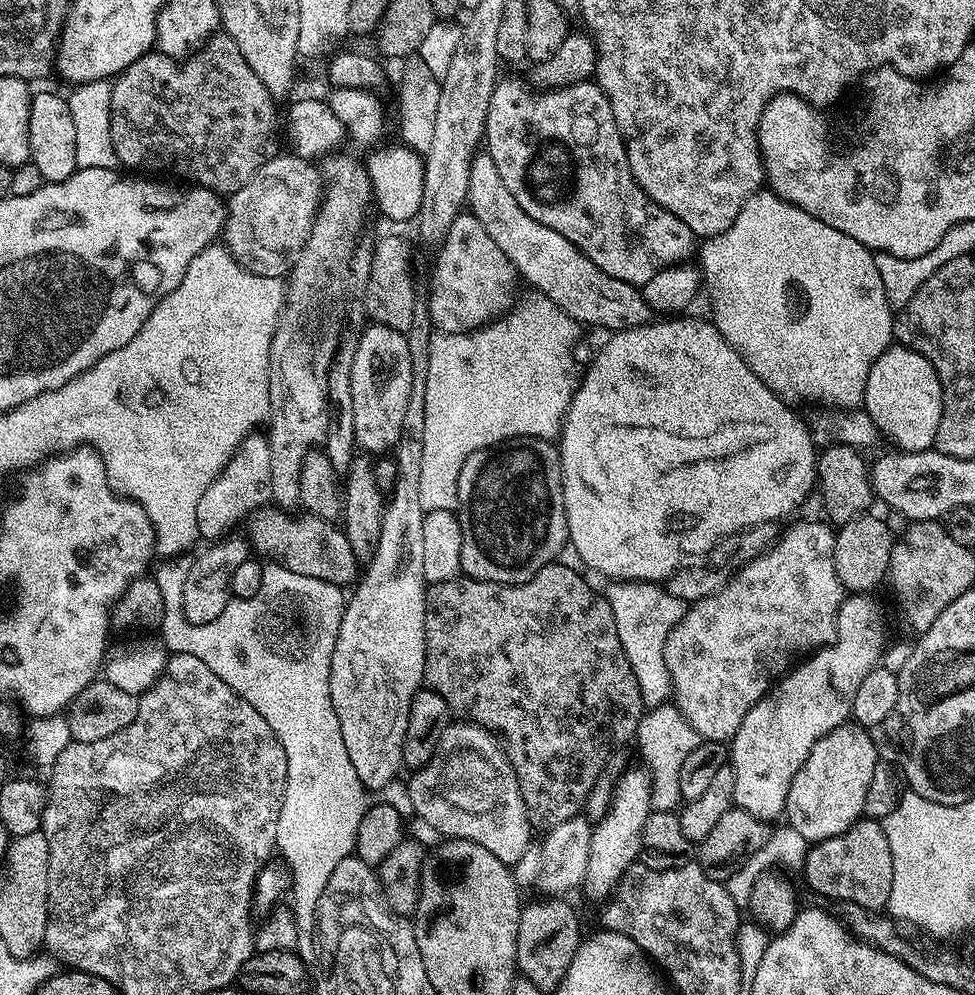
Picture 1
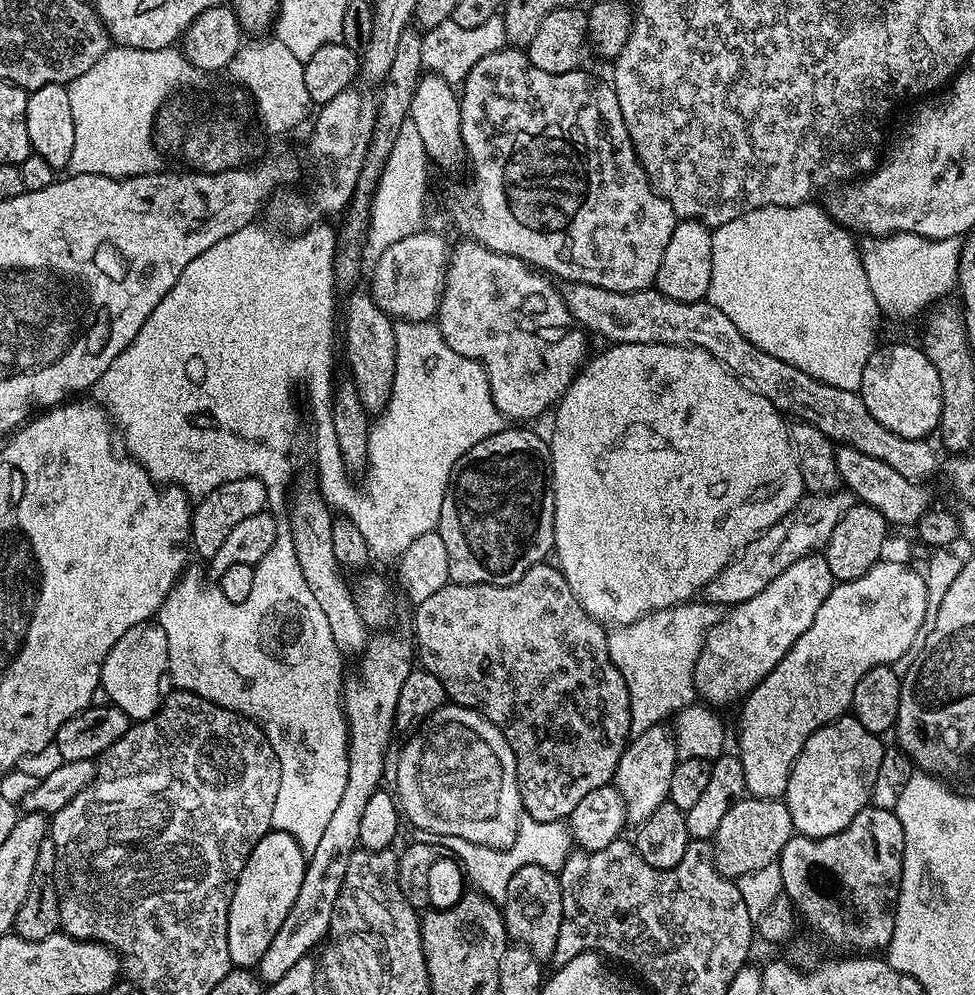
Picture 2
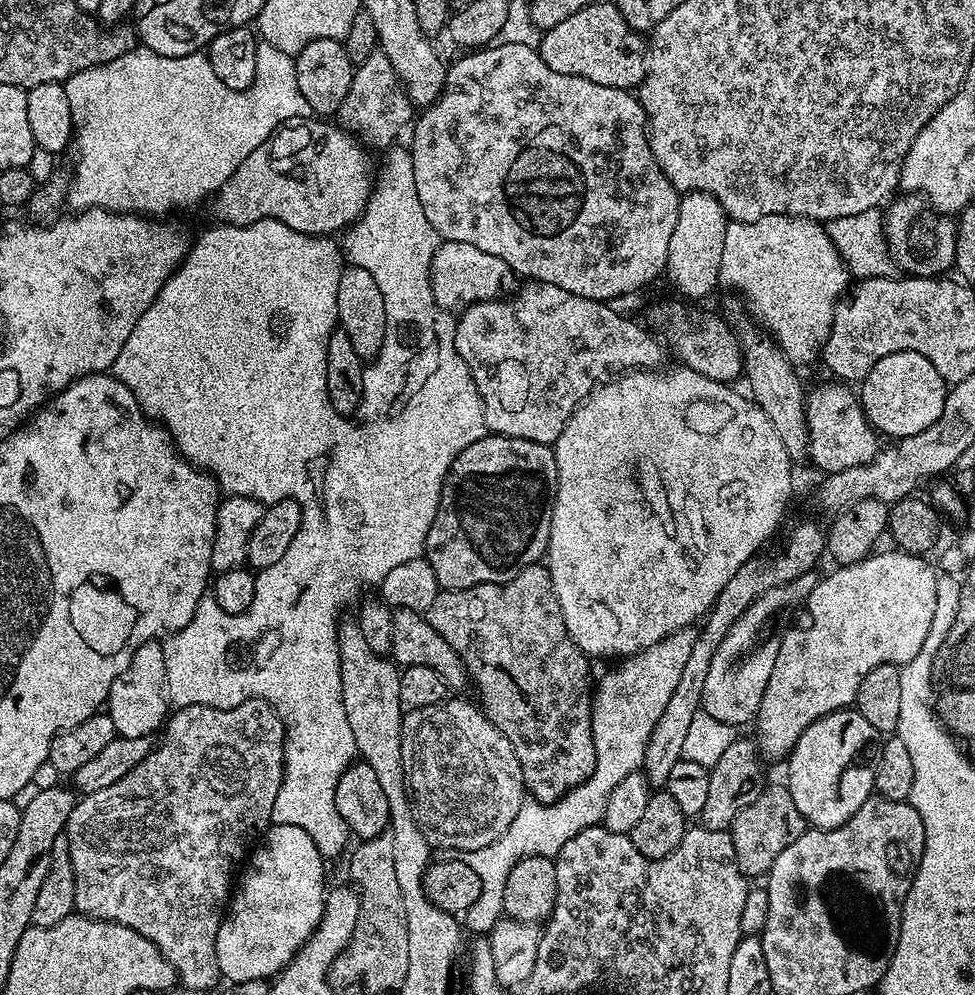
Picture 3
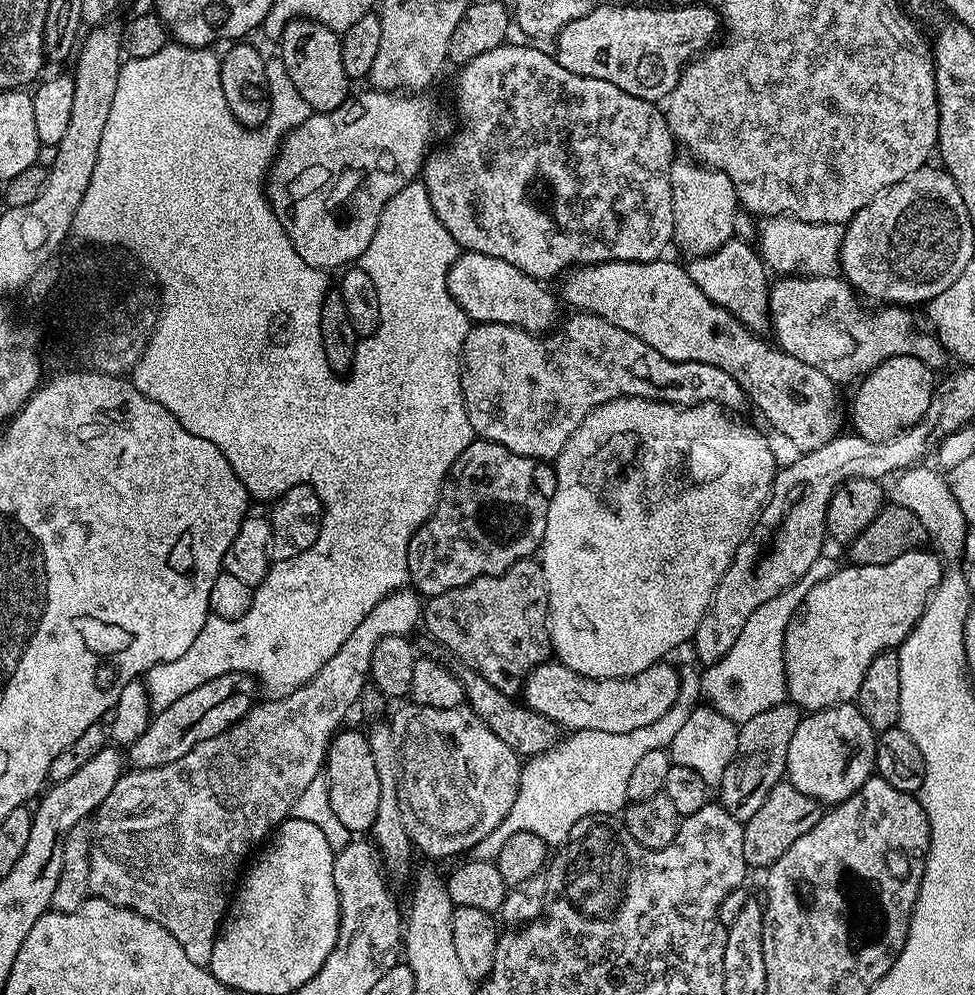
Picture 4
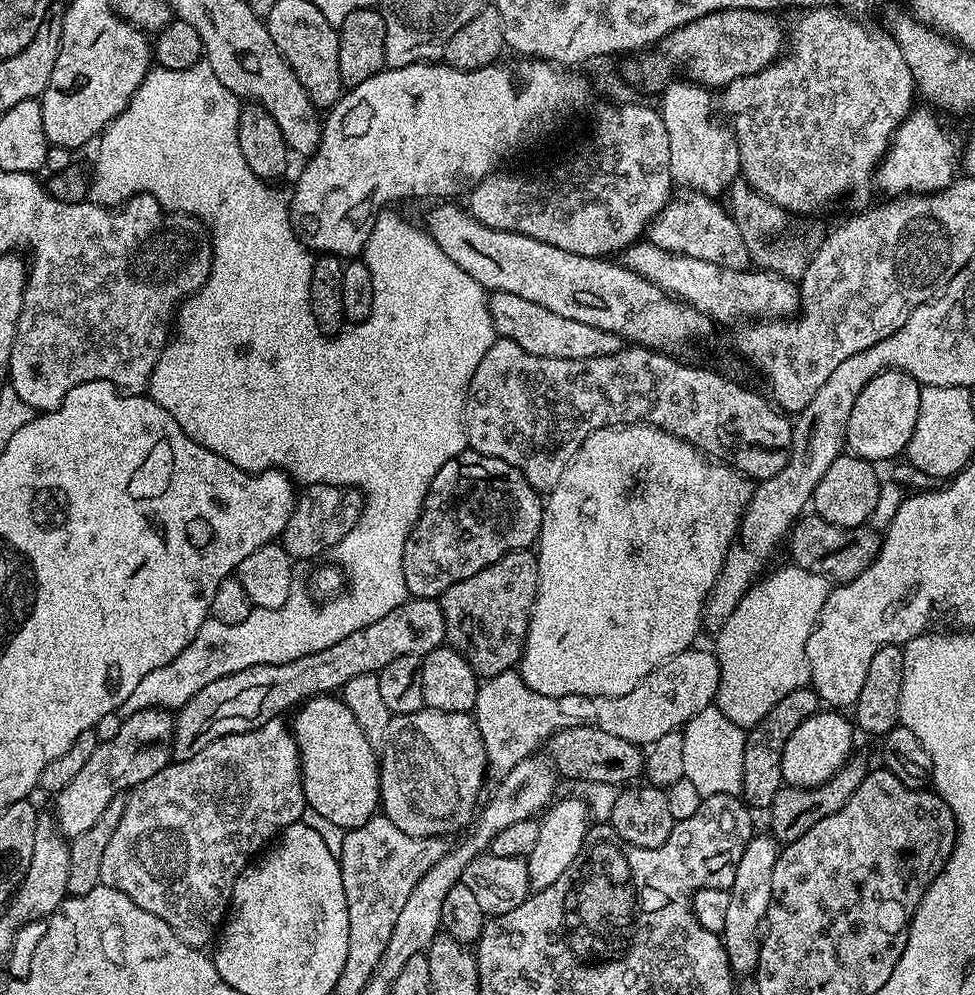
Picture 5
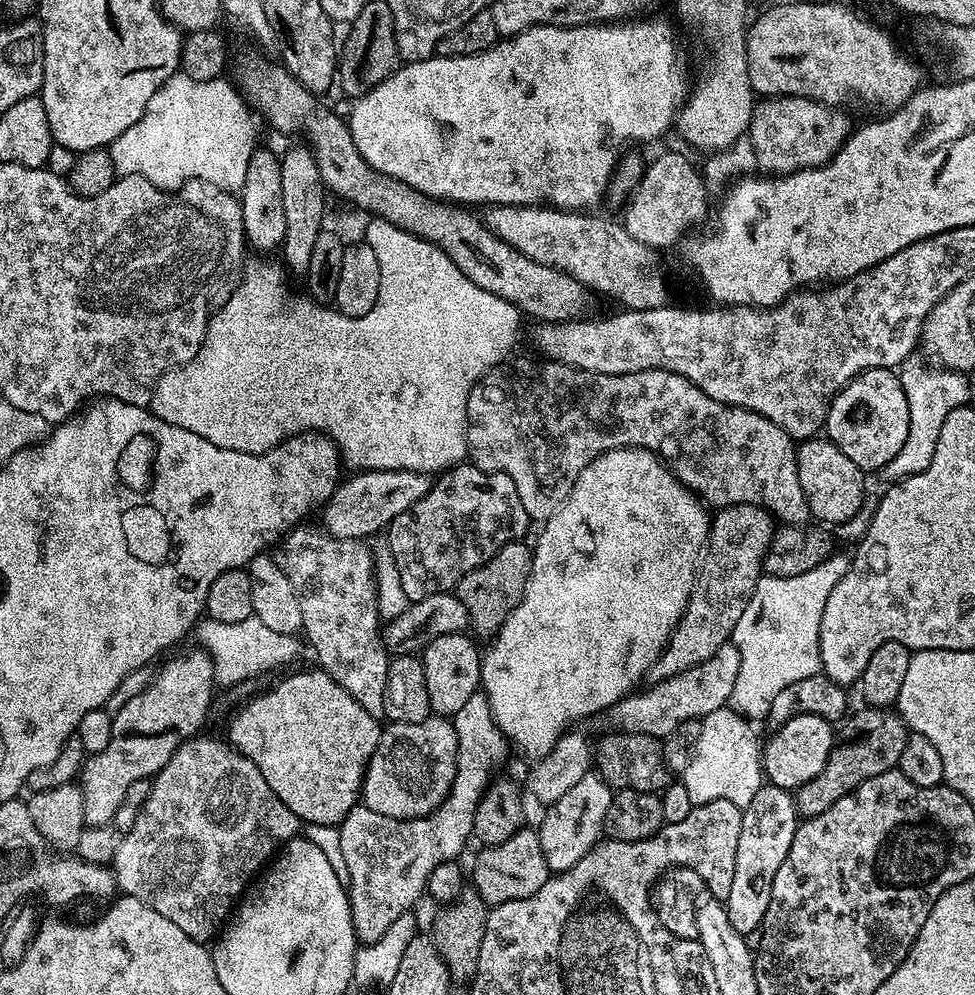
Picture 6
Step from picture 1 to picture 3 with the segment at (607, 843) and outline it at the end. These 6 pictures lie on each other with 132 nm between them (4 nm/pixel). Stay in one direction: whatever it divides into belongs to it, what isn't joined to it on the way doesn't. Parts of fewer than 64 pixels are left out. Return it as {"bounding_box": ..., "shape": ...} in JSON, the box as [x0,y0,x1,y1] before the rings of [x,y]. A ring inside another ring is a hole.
{"bounding_box":[643,520,826,785],"shape":[[[804,520],[796,524],[788,532],[788,541],[784,544],[784,552],[777,556],[757,555],[748,560],[722,586],[718,598],[712,603],[712,611],[703,617],[704,629],[699,629],[694,642],[694,650],[690,650],[690,659],[682,669],[682,678],[678,678],[678,686],[674,694],[670,694],[670,702],[666,704],[666,710],[662,712],[662,718],[654,726],[654,734],[650,734],[650,742],[646,746],[644,754],[643,774],[649,785],[667,785],[670,778],[670,769],[674,762],[682,758],[682,741],[694,719],[694,714],[701,711],[700,699],[702,698],[702,686],[706,686],[706,674],[710,674],[710,662],[714,654],[720,649],[723,640],[729,639],[734,622],[738,622],[740,616],[745,615],[751,609],[753,602],[759,596],[768,596],[773,590],[779,590],[789,580],[796,580],[803,572],[808,572],[817,567],[820,555],[826,552],[826,532],[823,527],[819,528],[812,520]]]}

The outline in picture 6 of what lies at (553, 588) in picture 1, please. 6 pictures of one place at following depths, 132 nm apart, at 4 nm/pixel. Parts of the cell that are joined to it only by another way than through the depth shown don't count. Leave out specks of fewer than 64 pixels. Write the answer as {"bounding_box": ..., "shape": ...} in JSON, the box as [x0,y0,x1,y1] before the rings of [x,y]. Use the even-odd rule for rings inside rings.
{"bounding_box":[454,542,532,634],"shape":[[[513,542],[502,546],[498,554],[494,554],[485,564],[470,570],[456,583],[454,594],[466,606],[468,618],[473,629],[494,634],[506,622],[506,618],[518,606],[522,594],[526,590],[526,582],[532,573],[531,547],[527,543]]]}

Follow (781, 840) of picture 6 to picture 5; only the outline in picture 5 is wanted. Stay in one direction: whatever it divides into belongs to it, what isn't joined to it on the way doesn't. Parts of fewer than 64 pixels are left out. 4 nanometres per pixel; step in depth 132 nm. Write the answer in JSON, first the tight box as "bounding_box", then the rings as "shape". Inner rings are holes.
{"bounding_box":[722,835,778,973],"shape":[[[753,835],[736,867],[734,882],[729,891],[729,905],[726,909],[725,928],[722,931],[724,949],[733,973],[755,973],[760,961],[762,925],[765,923],[768,907],[772,901],[772,875],[778,855],[778,844],[771,835]]]}

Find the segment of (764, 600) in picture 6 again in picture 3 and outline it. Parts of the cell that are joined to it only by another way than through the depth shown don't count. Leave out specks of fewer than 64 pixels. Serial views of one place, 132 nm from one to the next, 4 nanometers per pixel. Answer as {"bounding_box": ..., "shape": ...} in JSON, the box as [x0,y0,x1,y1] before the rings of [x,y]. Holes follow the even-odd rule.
{"bounding_box":[700,578,808,726],"shape":[[[801,578],[789,580],[769,599],[766,610],[757,612],[751,617],[752,621],[748,621],[749,617],[743,615],[738,618],[738,622],[734,622],[732,627],[734,635],[720,644],[720,649],[716,651],[710,662],[710,674],[706,674],[706,686],[702,686],[700,707],[703,712],[710,714],[710,718],[718,718],[718,722],[726,722],[733,726],[744,724],[747,720],[748,723],[755,721],[762,694],[766,694],[766,682],[770,682],[770,674],[774,670],[776,644],[770,642],[754,649],[745,660],[740,660],[737,664],[736,659],[751,646],[752,639],[760,632],[760,627],[775,612],[796,604],[792,599],[792,592],[800,592],[800,588],[808,588],[808,580],[801,580]]]}

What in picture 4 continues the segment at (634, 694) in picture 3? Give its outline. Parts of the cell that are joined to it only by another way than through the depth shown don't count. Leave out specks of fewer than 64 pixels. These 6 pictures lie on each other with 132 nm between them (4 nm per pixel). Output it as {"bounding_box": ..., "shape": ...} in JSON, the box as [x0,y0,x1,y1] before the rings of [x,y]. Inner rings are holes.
{"bounding_box":[471,668,702,861],"shape":[[[692,668],[683,669],[678,698],[674,706],[658,718],[658,722],[650,722],[650,726],[642,726],[642,730],[630,730],[626,734],[578,728],[569,735],[572,737],[568,741],[557,743],[541,756],[525,759],[520,769],[518,798],[514,798],[510,814],[506,814],[504,821],[490,830],[482,842],[474,845],[471,859],[495,861],[502,845],[519,832],[538,834],[538,838],[550,846],[559,846],[568,839],[570,830],[580,825],[582,818],[608,818],[611,812],[619,813],[629,803],[626,785],[630,782],[634,765],[650,754],[650,750],[667,749],[671,745],[674,734],[678,734],[686,718],[690,718],[701,696],[702,680],[698,672]]]}

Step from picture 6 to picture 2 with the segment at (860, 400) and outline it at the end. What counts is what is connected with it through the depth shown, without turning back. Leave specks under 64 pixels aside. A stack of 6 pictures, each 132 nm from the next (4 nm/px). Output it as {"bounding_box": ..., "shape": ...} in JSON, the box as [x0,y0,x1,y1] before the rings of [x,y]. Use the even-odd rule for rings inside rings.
{"bounding_box":[860,344,942,440],"shape":[[[892,344],[889,348],[877,347],[872,353],[870,362],[866,362],[866,371],[862,373],[860,397],[866,402],[866,410],[886,426],[886,430],[894,430],[894,434],[902,434],[902,438],[923,440],[931,437],[940,427],[942,414],[942,382],[938,378],[938,370],[934,362],[924,353],[923,347],[912,344]]]}

